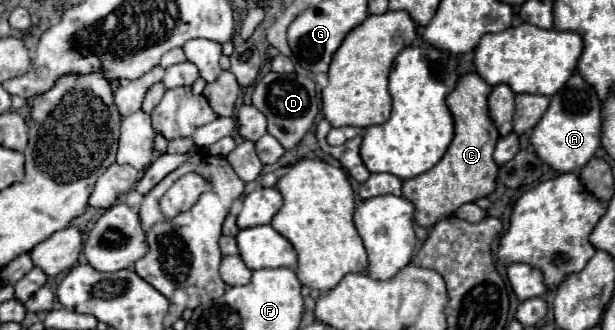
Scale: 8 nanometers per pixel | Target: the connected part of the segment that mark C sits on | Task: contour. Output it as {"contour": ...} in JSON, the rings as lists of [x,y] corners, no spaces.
{"contour":[[[467,73],[459,79],[457,87],[447,97],[447,105],[455,121],[455,137],[447,153],[431,171],[403,181],[403,197],[415,205],[415,221],[425,229],[433,227],[441,219],[453,217],[461,205],[489,197],[495,191],[499,165],[493,161],[493,149],[499,139],[499,131],[489,117],[489,93],[491,85],[477,73]]]}

